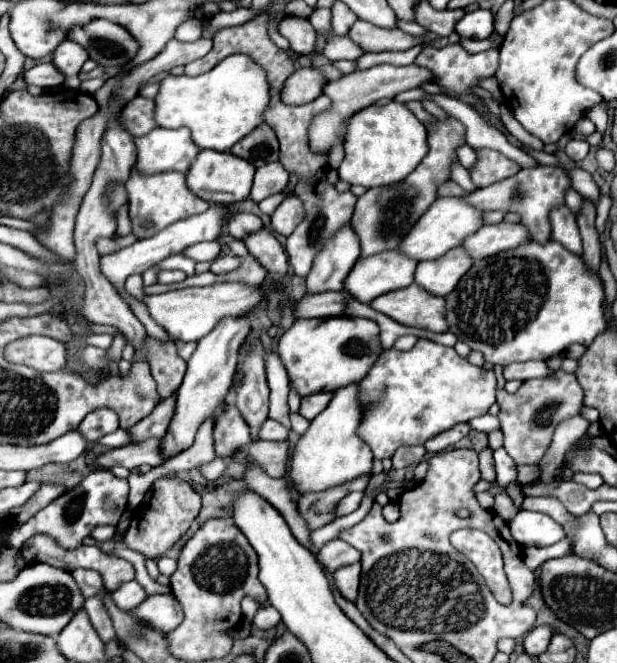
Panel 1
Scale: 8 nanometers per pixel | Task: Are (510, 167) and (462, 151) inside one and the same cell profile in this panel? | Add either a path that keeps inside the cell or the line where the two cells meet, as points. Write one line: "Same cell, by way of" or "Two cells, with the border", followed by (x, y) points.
Two cells, with the border (469, 170), (473, 168), (478, 159), (476, 150)

